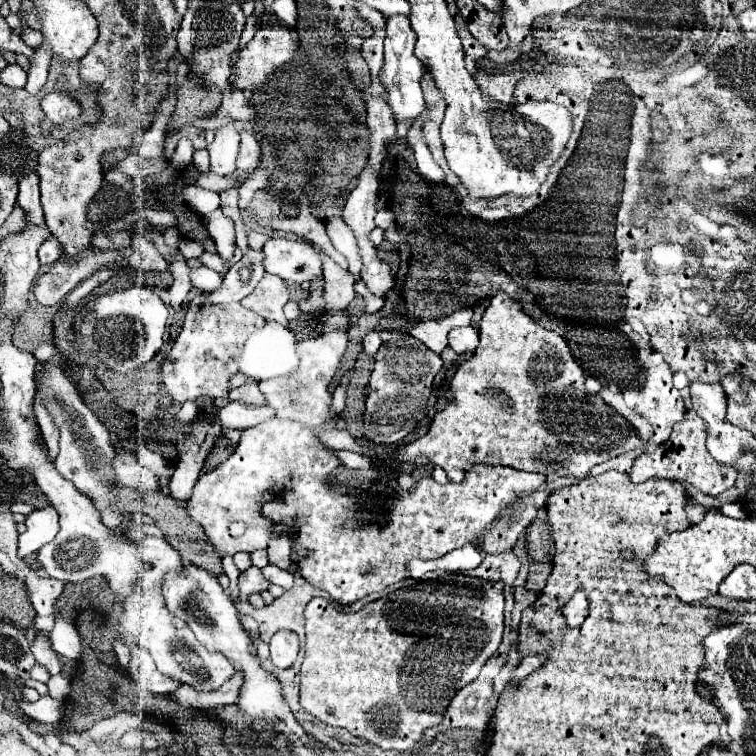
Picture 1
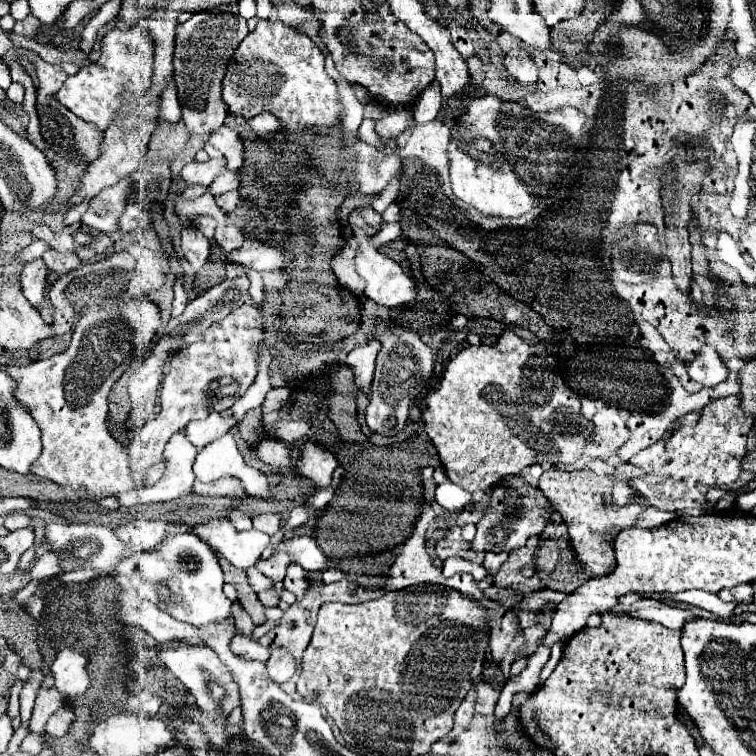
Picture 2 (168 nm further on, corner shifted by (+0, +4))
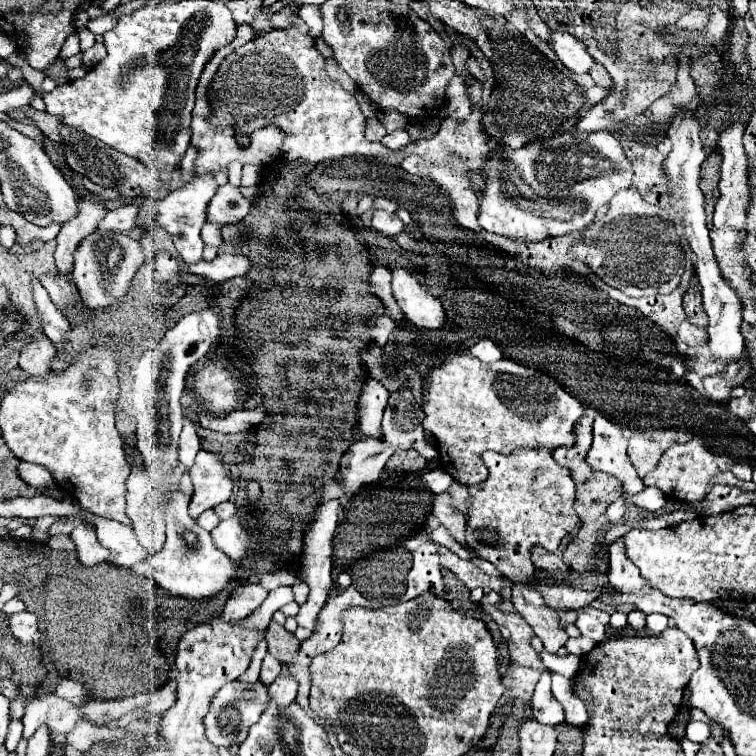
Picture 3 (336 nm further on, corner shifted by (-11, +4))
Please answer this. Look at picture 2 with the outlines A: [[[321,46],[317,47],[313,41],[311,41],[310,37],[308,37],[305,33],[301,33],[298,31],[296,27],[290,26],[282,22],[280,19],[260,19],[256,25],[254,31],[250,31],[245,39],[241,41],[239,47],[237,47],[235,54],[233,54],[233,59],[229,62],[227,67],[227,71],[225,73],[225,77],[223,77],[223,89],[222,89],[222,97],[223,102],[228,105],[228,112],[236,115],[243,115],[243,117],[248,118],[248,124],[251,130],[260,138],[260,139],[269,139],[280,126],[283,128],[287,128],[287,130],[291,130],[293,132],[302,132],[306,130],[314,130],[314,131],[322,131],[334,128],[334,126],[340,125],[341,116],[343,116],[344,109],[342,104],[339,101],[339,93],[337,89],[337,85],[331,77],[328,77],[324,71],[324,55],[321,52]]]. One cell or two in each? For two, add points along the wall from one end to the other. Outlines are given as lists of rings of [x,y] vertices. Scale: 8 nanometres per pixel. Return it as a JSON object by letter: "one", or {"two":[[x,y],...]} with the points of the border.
{"A":{"two":[[249,120],[259,112],[267,110],[282,125]]}}

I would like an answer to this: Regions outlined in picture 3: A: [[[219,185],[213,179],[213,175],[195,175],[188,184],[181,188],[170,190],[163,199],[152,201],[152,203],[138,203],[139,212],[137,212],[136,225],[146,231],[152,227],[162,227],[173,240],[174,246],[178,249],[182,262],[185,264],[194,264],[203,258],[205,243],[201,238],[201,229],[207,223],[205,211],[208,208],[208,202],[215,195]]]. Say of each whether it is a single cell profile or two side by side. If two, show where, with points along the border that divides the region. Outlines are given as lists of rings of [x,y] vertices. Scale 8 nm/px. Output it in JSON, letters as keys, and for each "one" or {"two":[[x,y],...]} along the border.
{"A":"one"}

